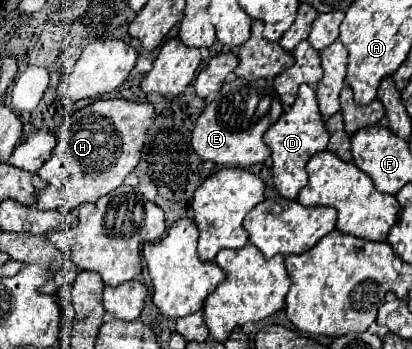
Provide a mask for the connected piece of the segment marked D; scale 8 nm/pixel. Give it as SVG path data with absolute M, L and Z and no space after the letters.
M302 84L296 96L296 102L264 134L264 144L272 150L272 182L276 192L282 198L296 200L298 192L308 182L306 162L310 160L312 154L326 150L328 138L330 136L324 128L324 118L320 116L320 110L318 110L316 94L308 84Z

